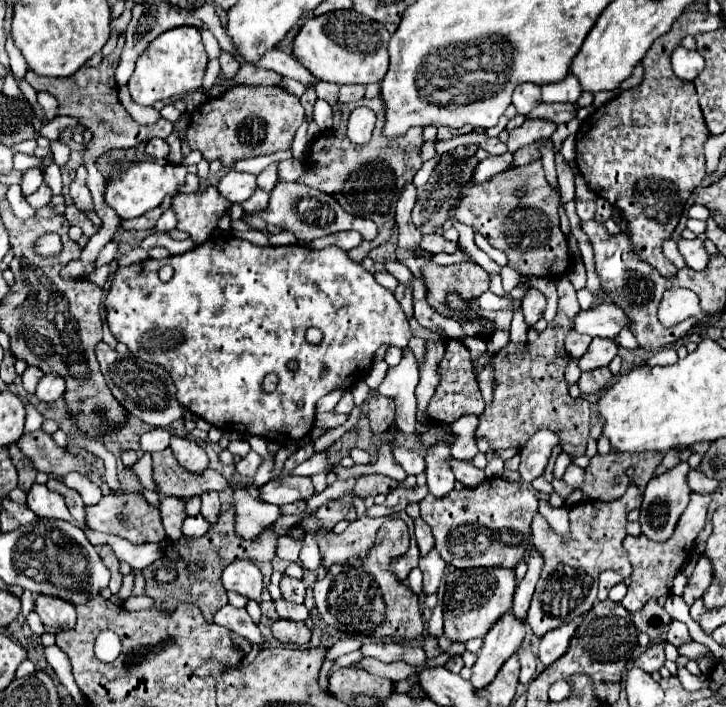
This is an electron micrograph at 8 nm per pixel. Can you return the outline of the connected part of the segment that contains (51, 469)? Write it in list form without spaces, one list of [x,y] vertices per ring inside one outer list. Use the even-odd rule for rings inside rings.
[[[41,430],[23,434],[17,440],[17,446],[33,462],[37,472],[65,476],[67,472],[77,470],[79,474],[89,474],[89,468],[77,456],[59,448],[53,438]]]

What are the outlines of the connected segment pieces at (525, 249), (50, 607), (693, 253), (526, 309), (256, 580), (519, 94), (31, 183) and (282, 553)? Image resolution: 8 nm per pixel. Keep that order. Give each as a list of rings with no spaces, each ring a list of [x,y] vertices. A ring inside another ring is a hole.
[[[533,160],[533,162],[525,164],[525,166],[513,166],[513,168],[505,170],[505,172],[501,172],[501,174],[493,176],[491,180],[473,186],[469,190],[469,194],[457,204],[455,216],[457,216],[459,222],[475,226],[475,230],[479,230],[493,248],[501,250],[507,256],[507,266],[511,266],[519,274],[555,278],[559,274],[565,274],[565,266],[569,262],[567,242],[565,242],[565,234],[559,228],[557,208],[559,208],[559,192],[555,188],[551,188],[549,182],[545,180],[541,160]],[[517,186],[529,186],[529,194],[525,194],[525,196],[513,194],[513,190]]]
[[[37,596],[35,600],[35,612],[43,620],[45,626],[75,626],[77,614],[75,606],[69,602],[61,602],[61,598],[51,596]]]
[[[695,238],[695,240],[679,240],[677,248],[679,248],[681,256],[685,258],[687,266],[697,268],[697,270],[705,268],[709,254],[703,248],[703,240],[699,240],[699,238]]]
[[[529,288],[525,298],[523,298],[523,314],[525,314],[525,322],[531,326],[535,324],[539,318],[543,318],[547,306],[547,298],[543,292],[539,292],[537,288]]]
[[[231,562],[223,570],[223,586],[243,594],[249,600],[259,600],[265,590],[263,574],[253,562]]]
[[[521,84],[513,92],[513,106],[519,114],[529,114],[537,104],[541,104],[541,88],[537,84]]]
[[[31,168],[31,170],[25,170],[23,172],[23,178],[21,178],[21,188],[23,188],[23,194],[33,194],[39,186],[43,184],[43,172],[37,170],[37,168]]]
[[[303,534],[303,536],[299,536],[299,538],[293,538],[293,536],[281,536],[281,538],[279,538],[279,544],[277,544],[277,556],[279,556],[281,560],[297,562],[305,538],[307,538],[307,534]]]

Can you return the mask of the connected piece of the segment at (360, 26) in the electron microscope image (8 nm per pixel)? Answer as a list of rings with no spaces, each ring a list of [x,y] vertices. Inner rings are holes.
[[[335,10],[327,12],[321,16],[307,18],[297,36],[293,38],[293,56],[317,78],[325,82],[335,82],[335,84],[371,84],[371,82],[381,82],[381,78],[387,72],[389,66],[389,56],[387,56],[387,42],[391,34],[385,30],[381,22],[375,22],[369,18],[369,22],[363,22],[363,16],[357,14],[355,10]]]

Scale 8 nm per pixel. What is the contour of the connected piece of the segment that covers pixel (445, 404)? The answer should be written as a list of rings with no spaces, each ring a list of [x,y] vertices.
[[[455,338],[455,340],[447,340],[445,344],[445,356],[441,360],[441,382],[437,386],[435,396],[431,398],[429,406],[427,406],[427,416],[433,422],[455,422],[457,418],[465,416],[465,414],[473,414],[479,416],[483,412],[485,404],[477,386],[477,380],[473,376],[473,362],[469,358],[469,350],[465,348],[463,340]]]

